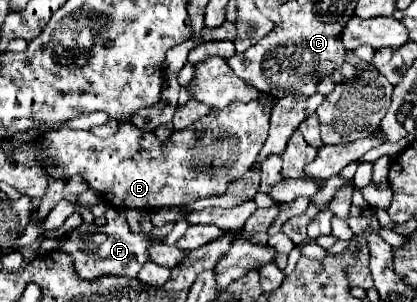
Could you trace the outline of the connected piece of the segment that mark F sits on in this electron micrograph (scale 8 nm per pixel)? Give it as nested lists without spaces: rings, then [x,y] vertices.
[[[118,211],[116,215],[108,217],[108,223],[98,227],[96,223],[82,223],[76,231],[56,237],[58,249],[72,255],[76,275],[86,281],[94,281],[104,275],[122,275],[134,279],[140,271],[140,267],[148,261],[148,247],[150,239],[148,235],[136,235],[130,231],[124,211]]]

